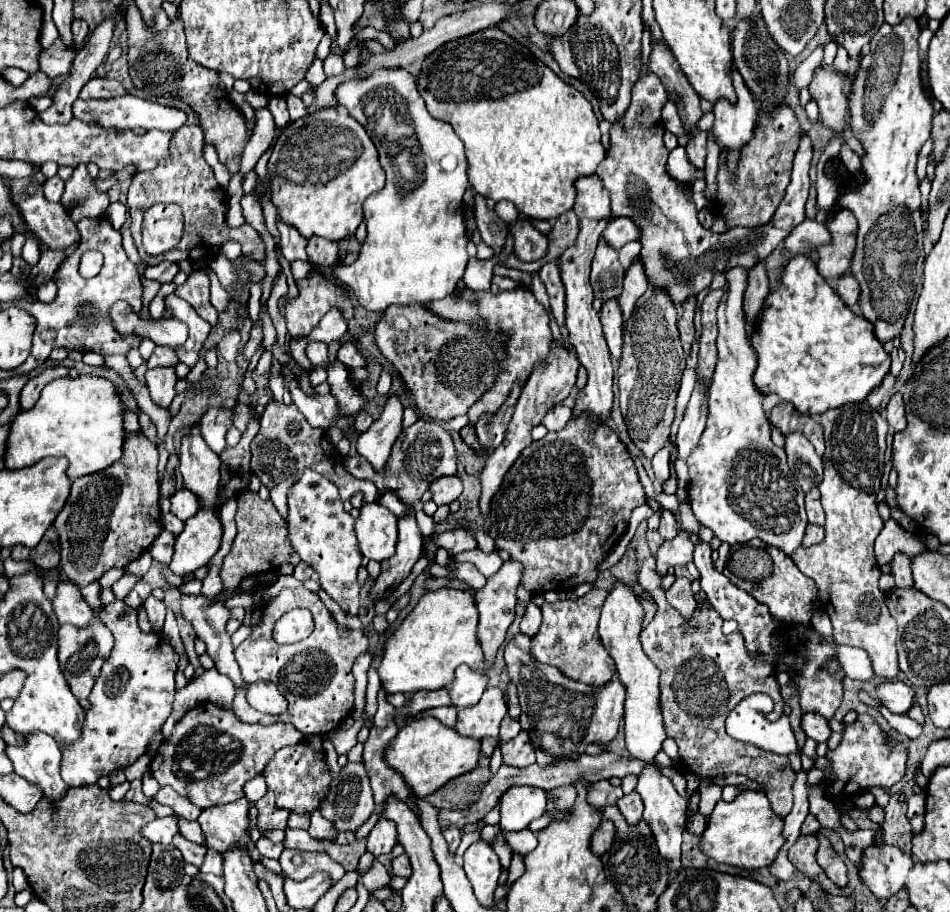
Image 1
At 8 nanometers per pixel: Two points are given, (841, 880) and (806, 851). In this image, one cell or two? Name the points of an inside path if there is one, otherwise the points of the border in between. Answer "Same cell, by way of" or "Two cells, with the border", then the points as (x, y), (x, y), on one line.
Two cells, with the border (815, 834), (819, 842), (816, 860), (822, 867), (824, 874), (837, 887), (842, 889)

